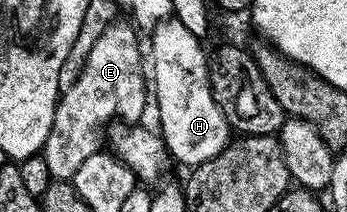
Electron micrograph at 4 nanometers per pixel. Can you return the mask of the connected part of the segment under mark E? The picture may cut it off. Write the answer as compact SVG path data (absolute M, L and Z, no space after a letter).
M117 19L107 26L87 55L85 66L74 85L60 94L51 133L47 135L43 150L47 171L51 171L58 181L72 181L81 164L102 148L101 128L106 124L105 129L114 120L113 116L125 123L142 120L145 89L147 93L147 77L141 74L143 45L137 42L138 30L128 20L125 21Z

